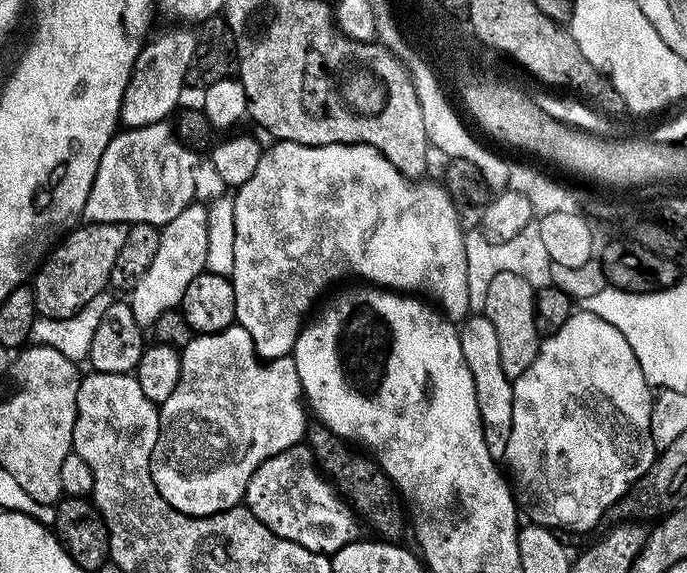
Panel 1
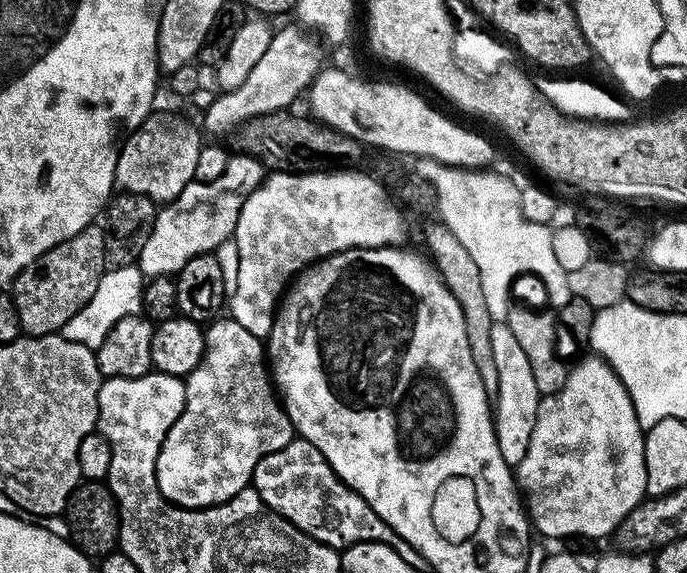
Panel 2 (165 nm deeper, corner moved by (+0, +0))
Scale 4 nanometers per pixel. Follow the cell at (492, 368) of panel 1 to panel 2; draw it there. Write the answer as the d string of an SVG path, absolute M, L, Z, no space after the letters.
M506 322L493 323L490 343L494 349L494 363L498 369L498 394L494 398L498 450L502 450L502 458L506 458L510 466L515 466L522 462L522 458L526 458L526 450L530 446L530 434L534 434L534 422L538 418L538 406L542 395L537 383L534 382L530 361Z

